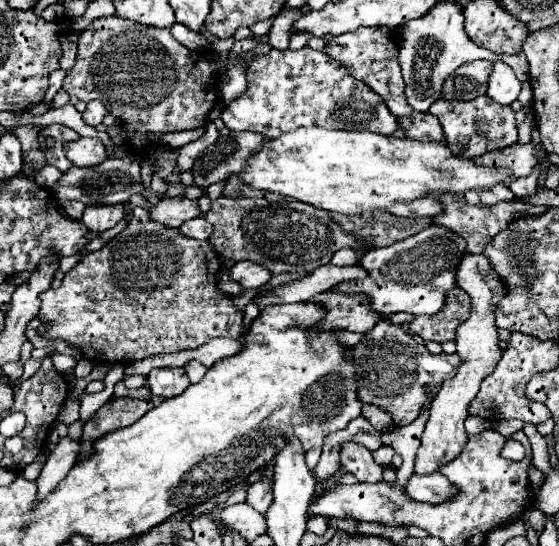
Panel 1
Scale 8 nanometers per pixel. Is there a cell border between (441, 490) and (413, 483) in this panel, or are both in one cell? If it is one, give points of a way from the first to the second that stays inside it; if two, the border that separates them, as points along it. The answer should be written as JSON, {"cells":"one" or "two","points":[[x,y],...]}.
{"cells":"one","points":[[432,484]]}

